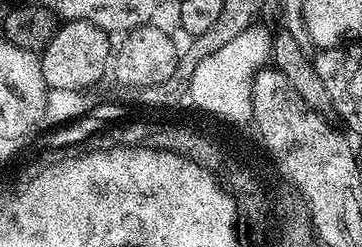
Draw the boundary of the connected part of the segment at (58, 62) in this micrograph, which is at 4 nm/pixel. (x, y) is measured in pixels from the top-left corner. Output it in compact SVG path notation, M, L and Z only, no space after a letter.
M66 21L55 28L52 39L40 54L47 90L88 89L107 76L112 65L111 34L87 21Z

